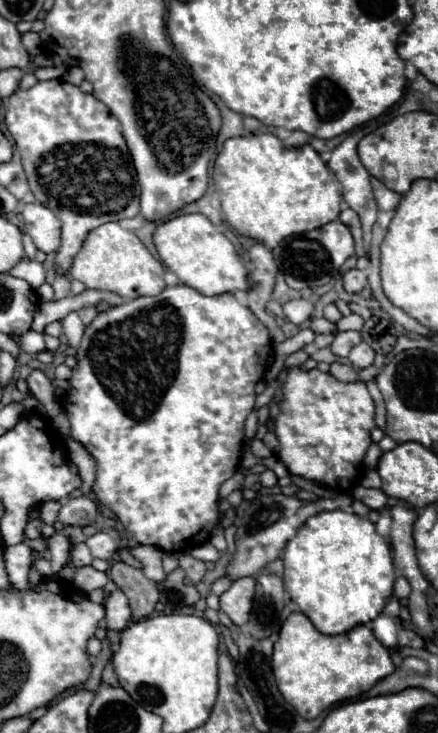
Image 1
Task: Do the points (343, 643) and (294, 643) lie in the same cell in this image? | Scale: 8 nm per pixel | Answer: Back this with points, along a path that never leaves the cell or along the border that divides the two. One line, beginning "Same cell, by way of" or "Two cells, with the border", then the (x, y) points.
Same cell, by way of (335, 645), (301, 663), (294, 646)

